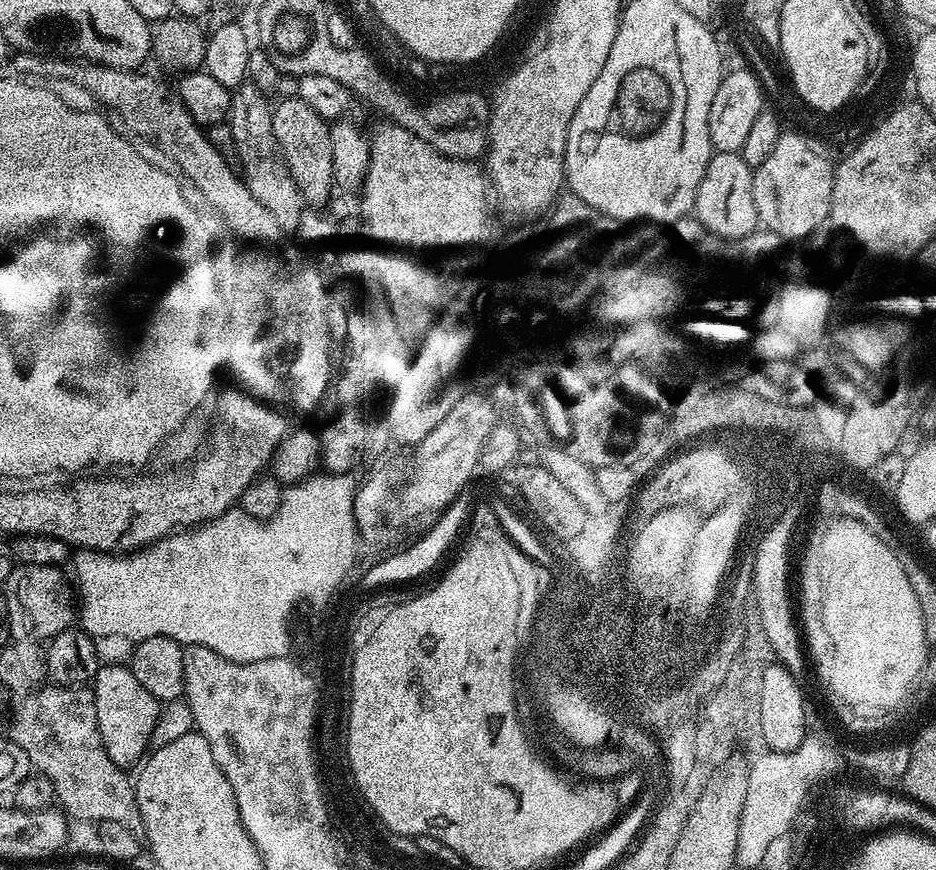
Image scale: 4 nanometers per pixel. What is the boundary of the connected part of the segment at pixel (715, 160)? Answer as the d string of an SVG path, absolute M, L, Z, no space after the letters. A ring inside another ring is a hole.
M716 152L706 166L706 174L702 174L702 182L698 182L696 195L695 219L708 232L720 236L723 240L741 240L751 232L757 231L758 221L754 210L754 194L752 193L753 169L745 162L740 152Z

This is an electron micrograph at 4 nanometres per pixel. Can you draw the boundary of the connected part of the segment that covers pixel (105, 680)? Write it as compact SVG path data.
M105 663L101 667L96 674L94 691L98 710L98 730L102 734L106 754L110 754L112 761L125 770L131 769L131 764L139 765L145 759L152 743L152 731L160 717L161 701L156 700L154 694L150 694L150 690L146 690L146 686L142 686L142 682L138 682L138 678L134 678L131 667L124 665L123 668L120 664Z

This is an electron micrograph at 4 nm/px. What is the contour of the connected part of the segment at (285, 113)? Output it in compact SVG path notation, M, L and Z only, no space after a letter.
M297 95L275 101L272 121L274 138L278 138L282 158L286 158L286 166L294 178L301 201L308 203L309 200L312 203L309 205L312 206L327 201L334 192L329 121L322 119L314 110L310 110L310 106L306 106L306 102L302 102Z

